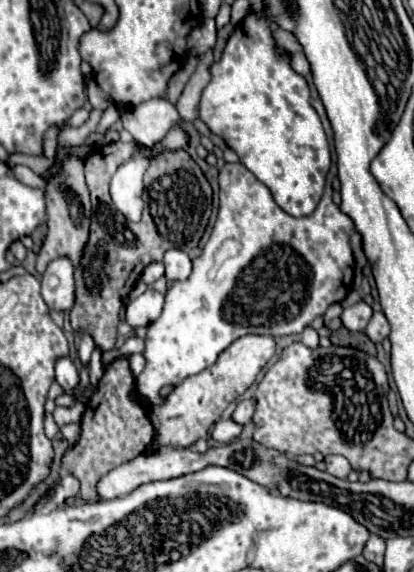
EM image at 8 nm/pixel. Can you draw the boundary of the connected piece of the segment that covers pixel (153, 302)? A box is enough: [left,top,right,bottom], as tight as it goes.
[126,287,164,327]

